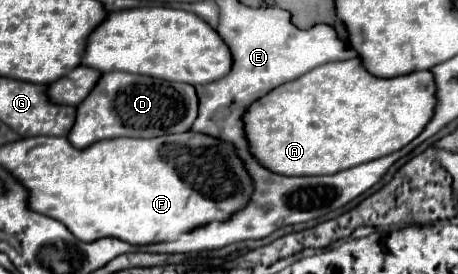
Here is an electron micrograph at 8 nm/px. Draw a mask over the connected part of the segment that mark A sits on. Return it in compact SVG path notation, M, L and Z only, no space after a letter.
M355 57L347 61L323 63L303 77L275 87L263 99L257 99L257 103L247 107L243 127L247 127L251 155L269 171L289 177L331 175L405 147L431 121L435 105L437 97L431 71L415 71L403 77L379 79L367 73L361 61Z

